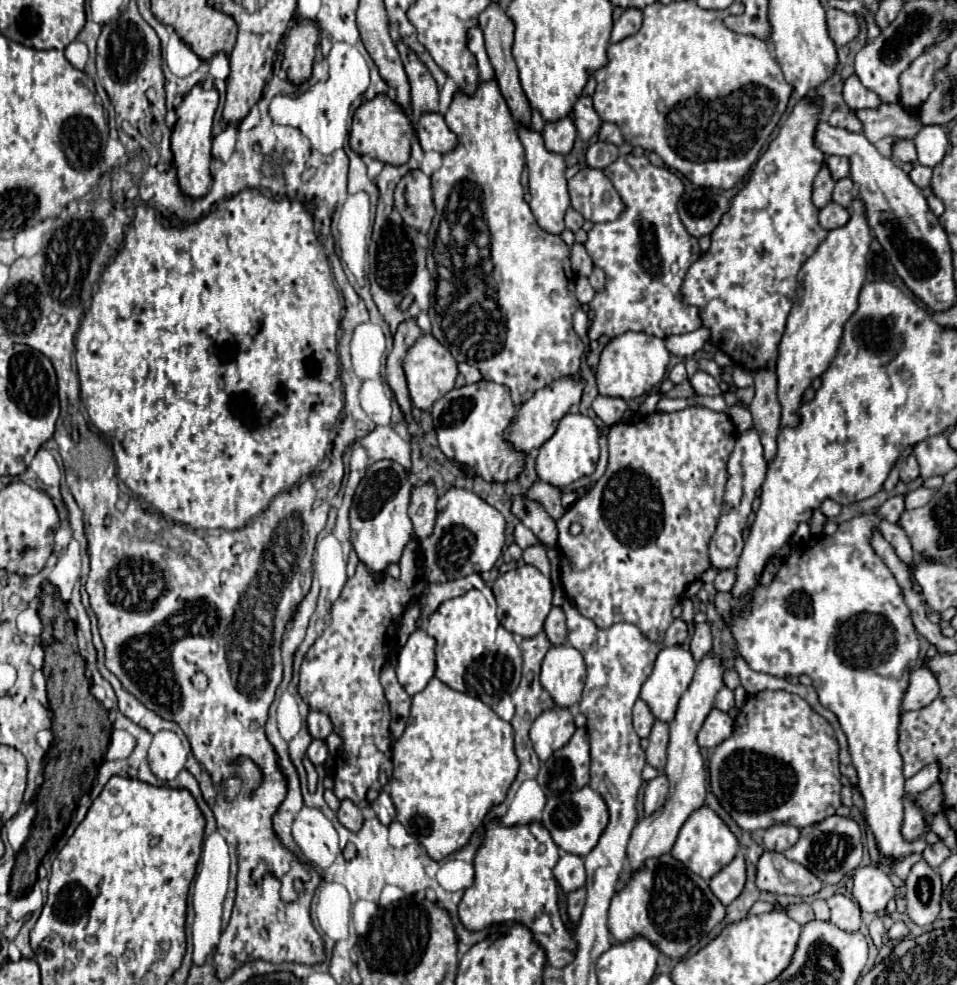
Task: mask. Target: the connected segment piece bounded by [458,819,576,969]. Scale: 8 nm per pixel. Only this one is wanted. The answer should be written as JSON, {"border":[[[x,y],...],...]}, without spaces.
{"border":[[[494,819],[494,821],[484,825],[484,835],[482,837],[484,837],[484,841],[482,841],[482,845],[478,847],[478,851],[474,855],[474,871],[476,871],[474,883],[464,891],[464,897],[458,905],[458,915],[464,923],[464,927],[470,929],[470,931],[478,931],[478,929],[484,929],[492,923],[518,921],[534,933],[534,939],[546,951],[548,963],[552,967],[564,969],[568,963],[574,961],[576,941],[566,931],[566,927],[560,919],[560,911],[558,911],[558,883],[554,879],[554,873],[552,873],[554,865],[560,859],[558,845],[552,841],[548,829],[540,821],[506,827],[498,819]]]}

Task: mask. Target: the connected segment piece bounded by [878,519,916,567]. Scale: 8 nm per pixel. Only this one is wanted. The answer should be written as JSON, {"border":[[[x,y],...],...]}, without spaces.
{"border":[[[882,519],[878,527],[880,527],[884,539],[888,539],[888,543],[892,543],[892,547],[896,547],[896,555],[900,555],[900,559],[902,559],[908,567],[912,567],[916,555],[914,555],[914,551],[912,551],[910,539],[906,537],[904,529],[902,529],[898,523],[890,523],[890,521],[886,521],[886,519]]]}

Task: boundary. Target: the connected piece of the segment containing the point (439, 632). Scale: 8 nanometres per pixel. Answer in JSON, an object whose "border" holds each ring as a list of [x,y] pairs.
{"border":[[[472,589],[462,597],[444,601],[428,617],[426,633],[436,639],[436,677],[448,687],[472,695],[490,707],[518,687],[522,651],[512,633],[498,623],[496,611],[490,609],[480,591]]]}

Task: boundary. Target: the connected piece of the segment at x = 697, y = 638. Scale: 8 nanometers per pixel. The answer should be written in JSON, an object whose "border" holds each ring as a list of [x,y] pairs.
{"border":[[[694,623],[694,633],[690,639],[690,651],[696,661],[700,661],[708,651],[712,651],[712,635],[708,623]]]}

